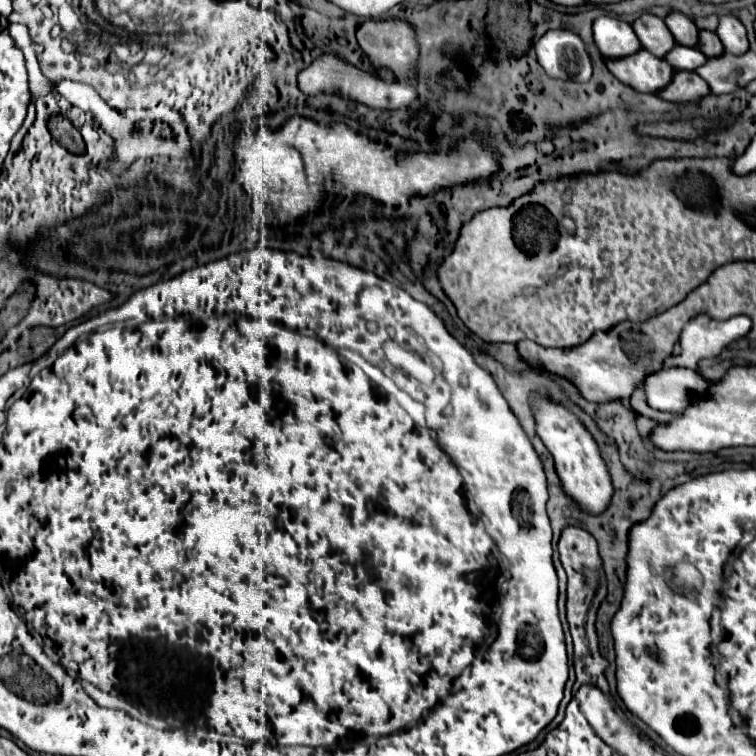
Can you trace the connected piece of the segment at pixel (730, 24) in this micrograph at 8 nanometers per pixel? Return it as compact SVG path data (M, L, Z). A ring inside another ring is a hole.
M727 14L727 16L719 18L717 36L721 38L725 50L731 52L731 54L745 54L749 50L747 30L745 30L745 26L735 16Z

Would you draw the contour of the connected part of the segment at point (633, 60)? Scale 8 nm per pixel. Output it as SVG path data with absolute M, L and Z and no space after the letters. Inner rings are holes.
M643 48L627 58L605 60L605 64L617 80L635 88L637 92L657 94L671 82L675 74L675 70L663 58L657 58Z

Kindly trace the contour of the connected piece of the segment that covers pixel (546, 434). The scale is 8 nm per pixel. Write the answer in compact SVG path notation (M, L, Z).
M535 394L535 398L533 398L533 414L537 420L537 434L541 436L541 440L545 442L545 446L549 448L549 452L555 458L555 468L563 482L565 492L585 512L601 514L613 496L613 484L611 484L611 476L607 472L607 466L599 454L599 448L597 448L593 436L567 408L563 408L547 398L541 398L539 394Z

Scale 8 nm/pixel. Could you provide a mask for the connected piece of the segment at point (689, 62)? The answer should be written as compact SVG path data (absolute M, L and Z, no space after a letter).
M675 46L667 56L665 60L675 68L675 70L689 70L689 68L683 68L683 66L701 66L705 64L707 56L699 50L699 48L689 48L689 46Z

